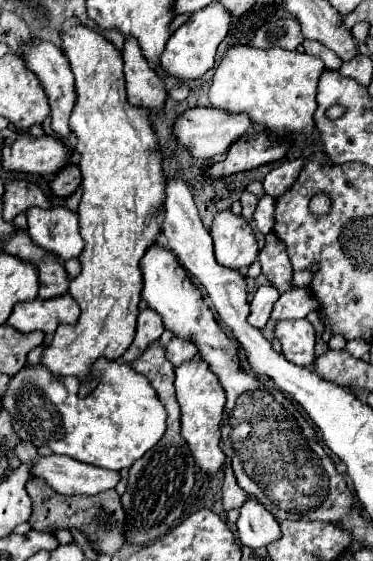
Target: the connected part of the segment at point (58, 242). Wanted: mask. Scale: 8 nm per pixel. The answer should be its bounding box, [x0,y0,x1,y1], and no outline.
[26,208,84,260]

